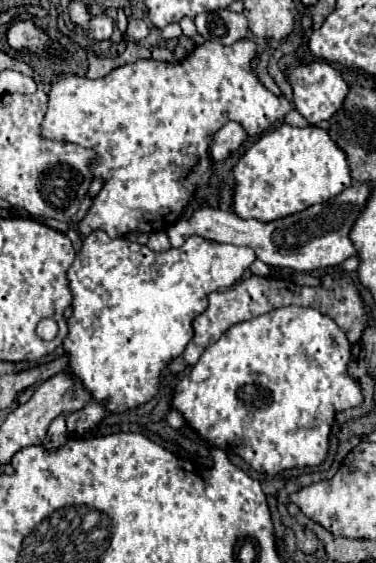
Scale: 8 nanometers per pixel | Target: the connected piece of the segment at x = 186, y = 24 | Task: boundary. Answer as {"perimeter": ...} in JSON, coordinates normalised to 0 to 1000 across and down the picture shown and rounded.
{"perimeter":[[[492,30],[492,34],[481,34],[481,55],[487,55],[487,62],[497,62],[503,69],[513,69],[513,76],[529,83],[535,76],[545,76],[545,69],[524,59],[524,52],[519,52],[519,41],[513,41],[513,34],[503,34],[503,30]]]}

